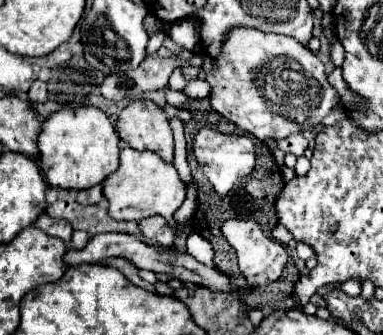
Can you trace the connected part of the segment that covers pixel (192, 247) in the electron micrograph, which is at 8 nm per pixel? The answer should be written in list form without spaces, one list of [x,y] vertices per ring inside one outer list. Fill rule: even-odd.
[[[197,233],[189,235],[189,239],[186,241],[186,249],[187,253],[197,261],[214,266],[213,257],[215,251],[213,251],[213,247],[209,245],[209,241],[205,241],[201,235],[197,235]]]

